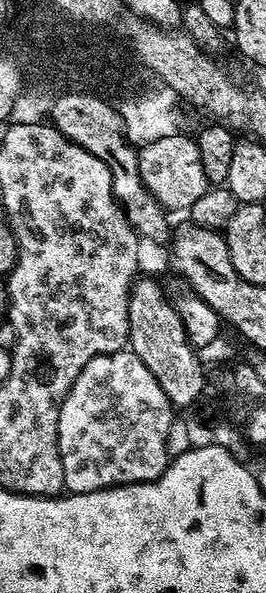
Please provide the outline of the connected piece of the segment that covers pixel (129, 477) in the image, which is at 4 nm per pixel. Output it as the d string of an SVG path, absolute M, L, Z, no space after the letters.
M120 351L89 359L81 375L77 375L69 395L65 395L57 423L66 492L88 493L111 489L115 485L136 485L142 481L157 480L169 464L167 436L173 420L171 412L171 400L165 391L161 391L161 383L153 379L153 371L141 363L136 353Z

